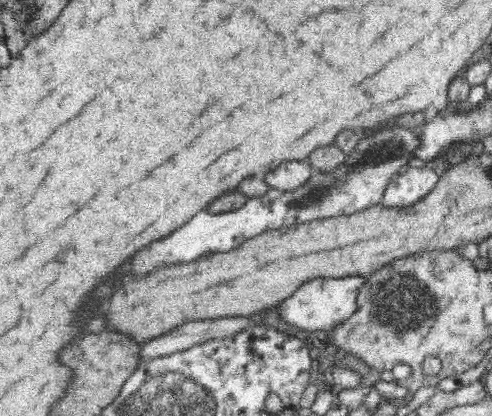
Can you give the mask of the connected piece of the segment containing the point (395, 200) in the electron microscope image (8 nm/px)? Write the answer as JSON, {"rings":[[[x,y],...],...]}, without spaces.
{"rings":[[[424,163],[407,166],[386,185],[380,203],[386,207],[414,204],[436,184],[438,175],[432,166]]]}

